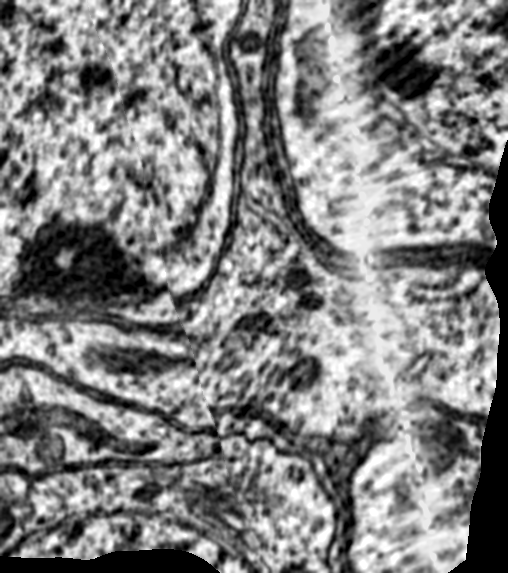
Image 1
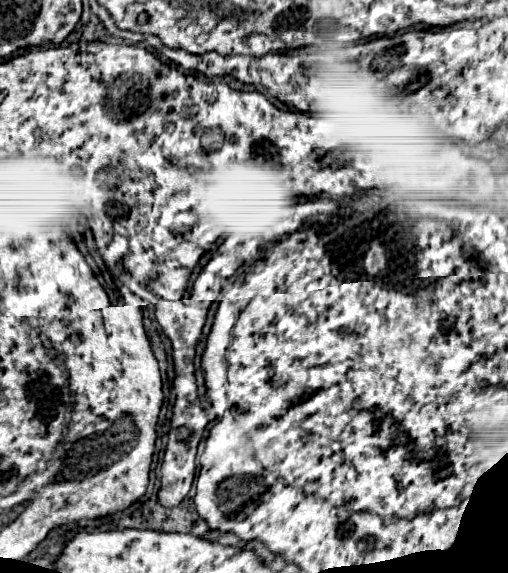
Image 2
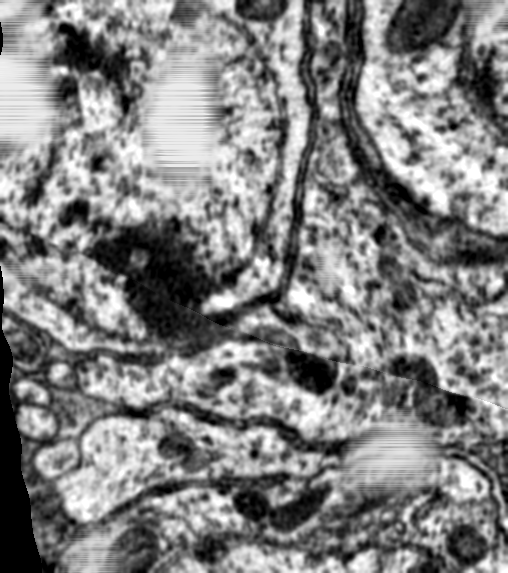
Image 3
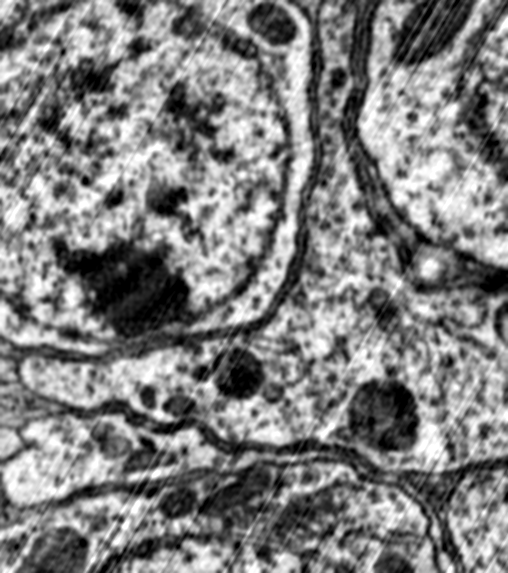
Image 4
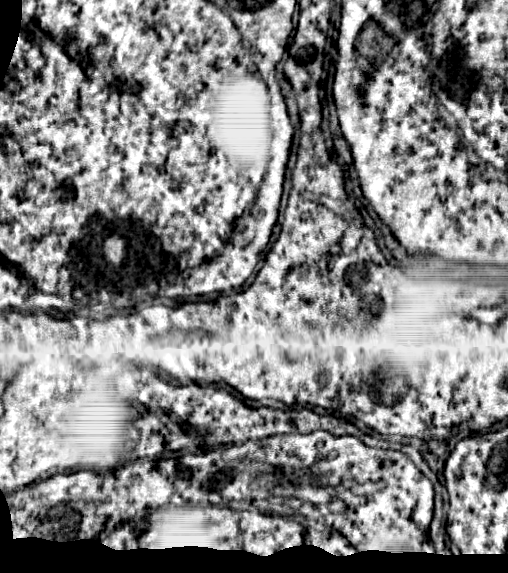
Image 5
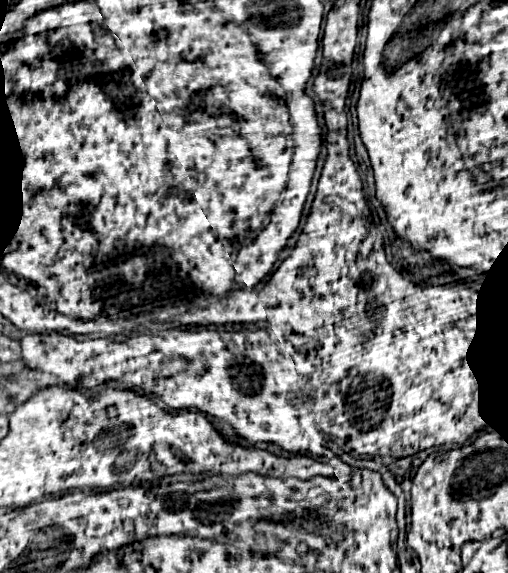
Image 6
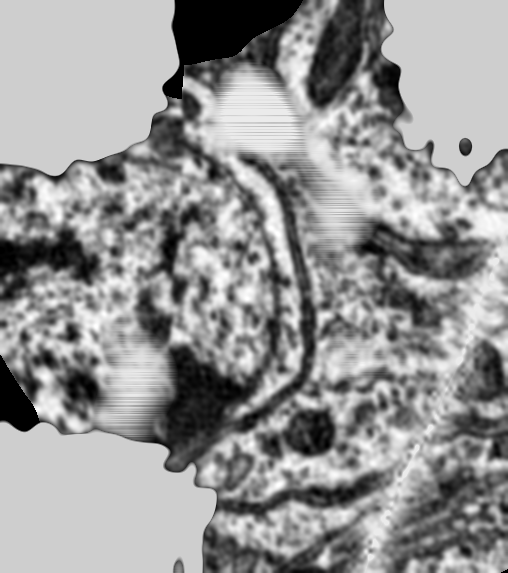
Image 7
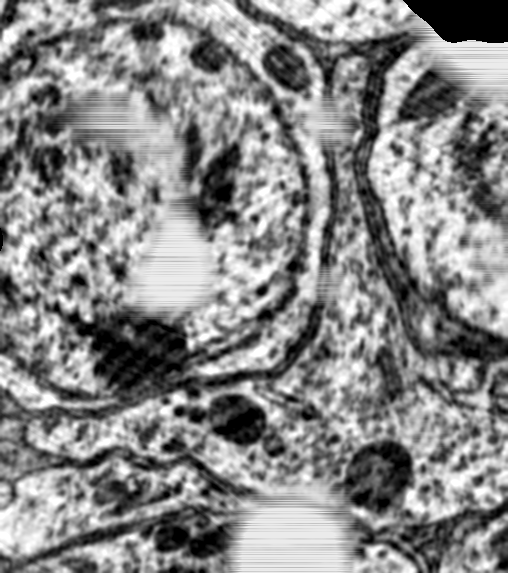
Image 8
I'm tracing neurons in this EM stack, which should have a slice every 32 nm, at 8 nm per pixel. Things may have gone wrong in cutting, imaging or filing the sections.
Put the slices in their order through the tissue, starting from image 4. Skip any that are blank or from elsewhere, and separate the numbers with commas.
4, 8, 3, 7, 6, 2, 5, 1

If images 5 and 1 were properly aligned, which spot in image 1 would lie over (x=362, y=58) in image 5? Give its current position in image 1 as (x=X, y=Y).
(x=310, y=63)

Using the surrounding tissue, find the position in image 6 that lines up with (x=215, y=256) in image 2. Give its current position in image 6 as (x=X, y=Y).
(x=279, y=245)

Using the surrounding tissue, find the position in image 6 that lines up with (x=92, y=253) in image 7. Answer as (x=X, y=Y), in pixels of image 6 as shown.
(x=140, y=100)

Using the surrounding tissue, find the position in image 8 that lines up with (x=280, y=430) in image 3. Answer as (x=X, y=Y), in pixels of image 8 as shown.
(x=199, y=466)

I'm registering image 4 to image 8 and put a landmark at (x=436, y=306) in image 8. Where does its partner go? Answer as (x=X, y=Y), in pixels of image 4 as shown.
(x=441, y=251)

